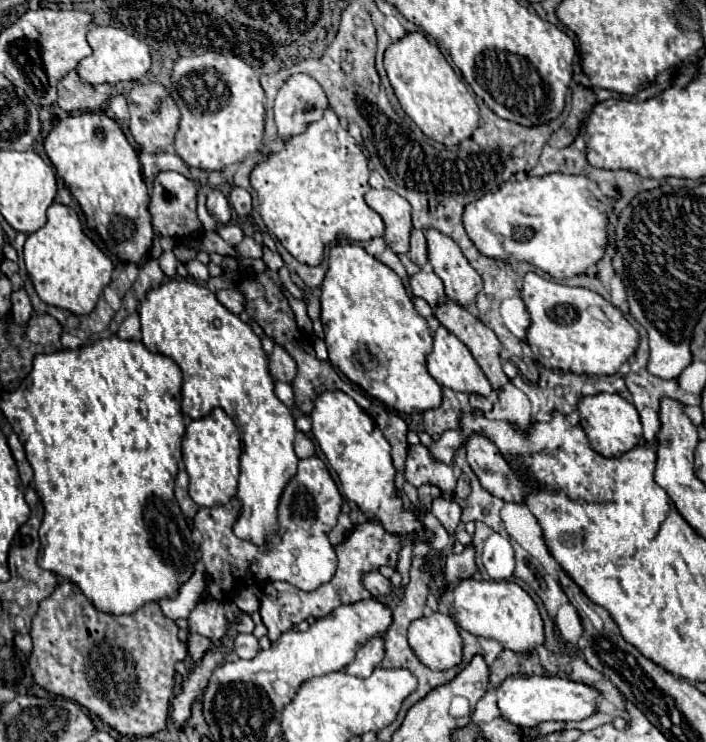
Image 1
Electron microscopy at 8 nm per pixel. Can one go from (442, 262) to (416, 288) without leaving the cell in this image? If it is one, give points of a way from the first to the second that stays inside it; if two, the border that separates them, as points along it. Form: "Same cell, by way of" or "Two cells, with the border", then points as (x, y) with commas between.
Two cells, with the border (429, 267), (431, 267), (431, 269), (439, 276), (439, 279), (443, 281), (445, 295), (447, 295), (448, 300)

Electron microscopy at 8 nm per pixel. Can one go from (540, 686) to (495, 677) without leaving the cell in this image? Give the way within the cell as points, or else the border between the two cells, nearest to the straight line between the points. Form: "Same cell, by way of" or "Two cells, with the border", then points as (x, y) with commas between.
Two cells, with the border (497, 689), (505, 679), (515, 675), (530, 677), (531, 675), (541, 676), (546, 674)

